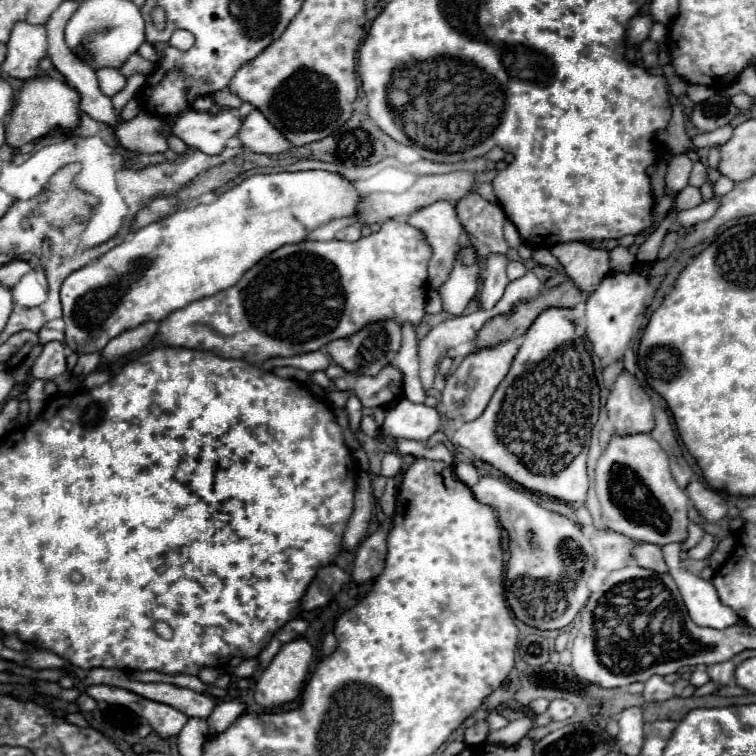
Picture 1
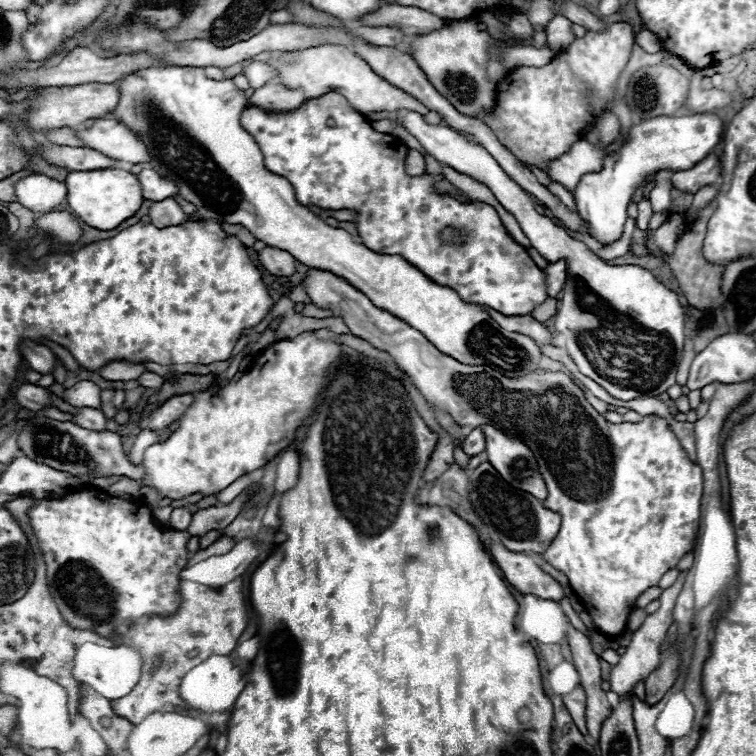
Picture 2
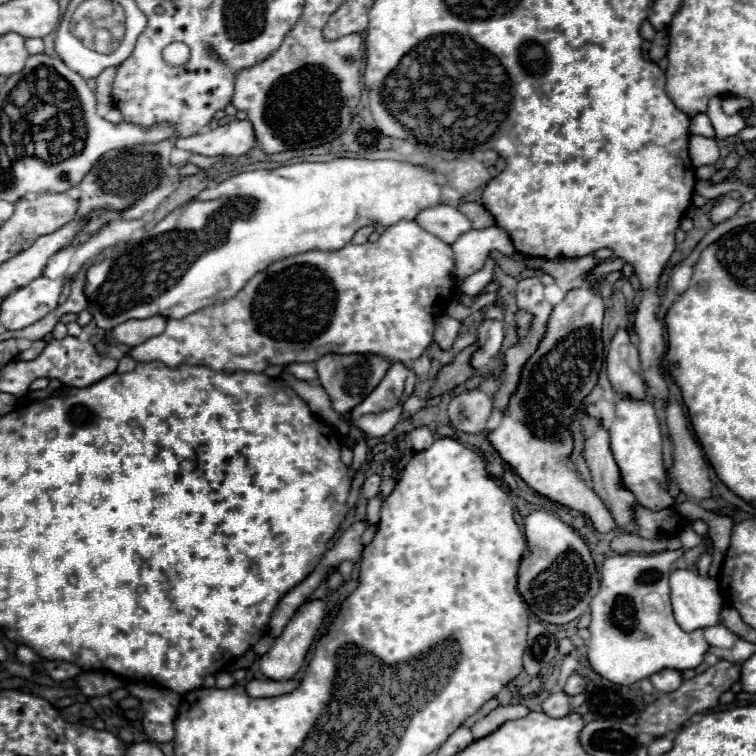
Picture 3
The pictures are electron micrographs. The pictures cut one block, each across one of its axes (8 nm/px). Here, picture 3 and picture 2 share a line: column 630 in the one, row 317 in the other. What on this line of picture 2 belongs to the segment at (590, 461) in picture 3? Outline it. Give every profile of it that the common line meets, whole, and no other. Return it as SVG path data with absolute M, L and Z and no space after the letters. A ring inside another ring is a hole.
M486 308L486 310L504 330L526 334L526 336L534 338L538 344L554 344L554 336L550 334L550 330L544 324L540 324L538 320L534 320L532 316L504 316L492 308Z

